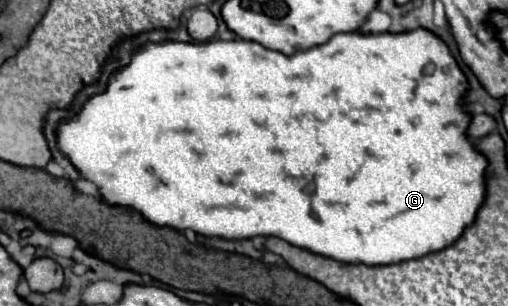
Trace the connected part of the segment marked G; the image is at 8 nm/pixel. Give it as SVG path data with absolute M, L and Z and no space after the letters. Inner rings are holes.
M415 29L415 31L409 31L409 33L399 33L399 35L393 35L393 33L379 33L379 35L363 35L363 33L337 33L333 35L327 43L323 45L317 45L317 47L311 47L307 51L297 51L293 55L283 55L279 51L271 51L271 49L265 49L263 45L259 43L253 43L253 41L243 41L243 39L233 39L233 41L223 41L223 39L211 39L211 41L205 41L205 43L181 43L181 41L165 41L165 43L145 43L141 45L129 65L121 67L121 69L115 69L109 79L107 79L107 87L103 93L97 93L97 95L91 95L83 107L69 119L61 121L57 125L57 133L55 133L55 139L57 139L57 149L71 161L71 165L79 171L79 175L97 185L99 193L101 193L101 199L107 203L107 205L119 205L119 207L131 207L135 211L141 213L141 217L157 227L171 227L171 229L177 229L177 231L183 231L183 229L191 229L199 235L205 235L205 237L223 237L223 239L253 239L253 237L279 237L279 239L285 239L287 243L295 245L295 247L301 247L301 249L307 249L307 251L313 251L317 255L323 255L323 257L333 257L341 263L363 263L363 265L389 265L389 263L401 263L401 261L407 261L407 259L419 259L427 253L433 253L433 251L441 251L445 247L449 247L451 243L455 243L463 229L469 227L469 223L473 223L475 215L477 215L477 209L481 207L483 199L485 199L485 167L487 167L487 159L477 151L473 149L475 145L467 139L465 135L465 129L469 127L469 115L461 111L459 107L459 101L461 101L461 93L467 89L467 81L465 81L465 75L461 73L461 69L457 67L453 55L449 53L447 45L437 37L433 35L431 31L427 29Z

